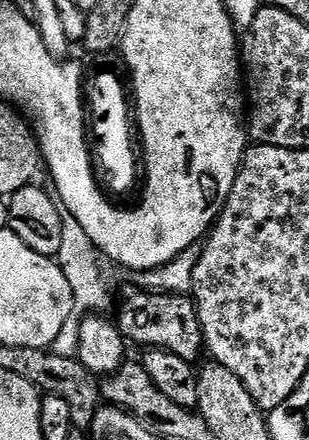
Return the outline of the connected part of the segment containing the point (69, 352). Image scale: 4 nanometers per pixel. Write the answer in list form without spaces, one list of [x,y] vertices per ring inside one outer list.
[[[61,209],[60,219],[62,220],[62,247],[59,249],[56,261],[62,268],[66,280],[70,281],[73,308],[69,319],[66,320],[64,331],[59,334],[58,341],[54,343],[52,352],[56,355],[75,357],[78,336],[87,314],[89,312],[106,312],[104,310],[108,309],[112,302],[112,280],[105,276],[102,268],[103,257],[93,241],[83,231],[78,220],[74,219],[74,216],[70,215],[66,209]]]

